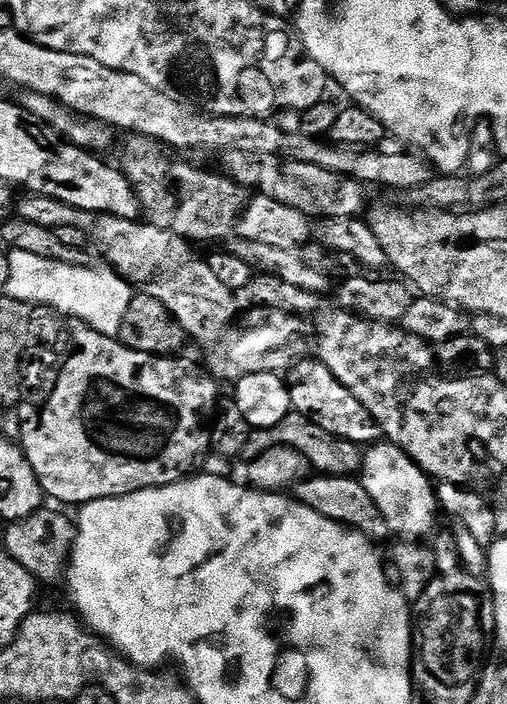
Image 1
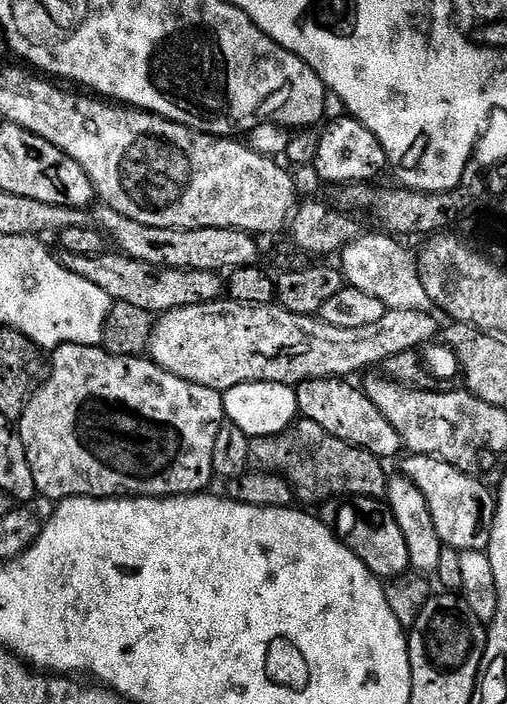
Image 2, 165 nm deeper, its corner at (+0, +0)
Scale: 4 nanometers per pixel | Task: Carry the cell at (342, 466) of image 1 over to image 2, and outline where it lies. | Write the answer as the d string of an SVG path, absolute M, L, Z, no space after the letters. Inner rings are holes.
M303 418L273 436L251 437L248 462L257 472L277 472L286 477L295 499L304 506L349 496L380 498L385 495L390 479L389 473L384 473L384 468L380 465L383 464L381 457L350 442L342 442L342 438L326 434L318 422Z

